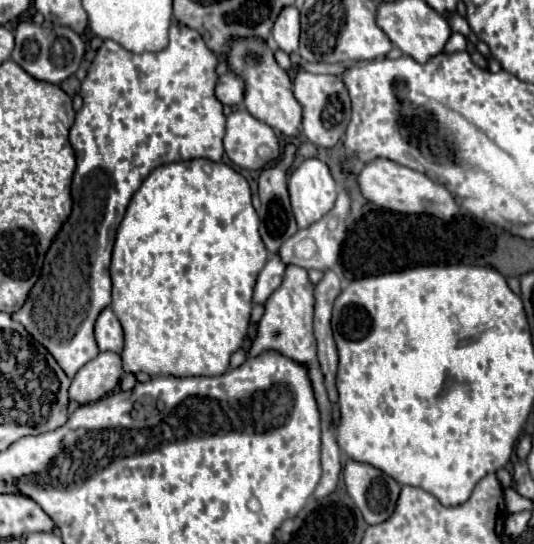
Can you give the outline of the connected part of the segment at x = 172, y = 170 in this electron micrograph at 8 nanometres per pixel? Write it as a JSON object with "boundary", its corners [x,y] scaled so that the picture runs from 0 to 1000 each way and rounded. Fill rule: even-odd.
{"boundary":[[[354,294],[354,298],[324,298],[290,309],[264,338],[264,346],[245,364],[245,375],[234,390],[234,401],[219,423],[219,441],[212,456],[208,478],[208,515],[212,515],[212,555],[208,566],[219,577],[230,610],[234,610],[234,640],[227,647],[230,680],[234,684],[272,684],[279,691],[410,691],[433,676],[433,651],[455,636],[455,625],[470,592],[474,566],[474,529],[481,518],[485,496],[496,489],[504,467],[485,434],[485,397],[470,375],[470,349],[463,331],[440,316],[425,301],[388,298],[388,294]],[[376,301],[395,301],[395,316],[384,316]]]}

